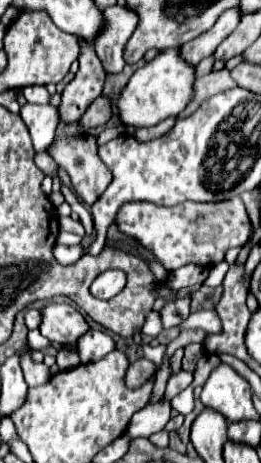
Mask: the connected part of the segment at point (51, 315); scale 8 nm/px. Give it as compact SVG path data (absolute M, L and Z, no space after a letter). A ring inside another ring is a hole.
M50 303L40 309L42 321L40 321L40 333L62 345L62 343L76 343L90 327L86 319L70 305L58 305Z

